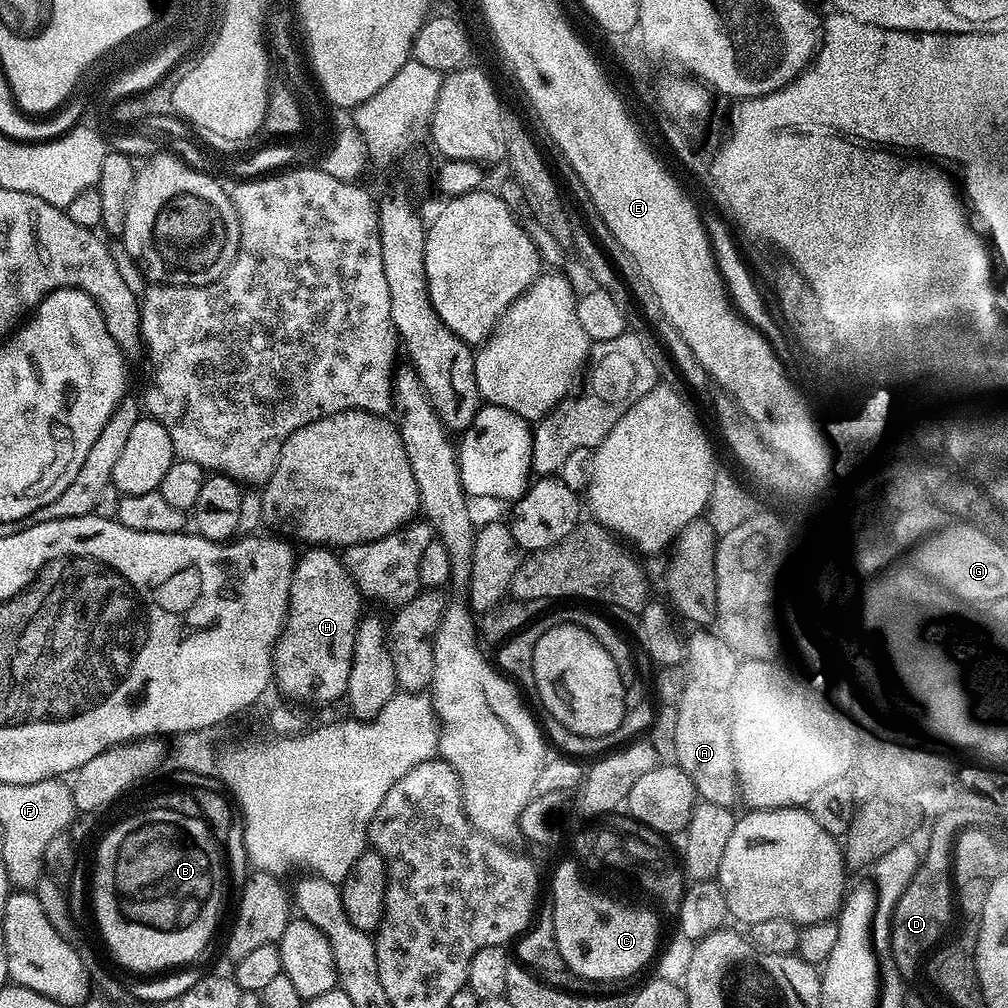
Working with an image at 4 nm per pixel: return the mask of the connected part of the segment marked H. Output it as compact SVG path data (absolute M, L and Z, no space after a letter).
M312 546L304 550L304 553L299 553L296 566L292 569L288 619L285 620L284 629L276 639L276 648L272 651L272 675L275 687L280 687L288 695L285 697L289 701L313 700L316 704L328 704L339 696L341 699L347 693L356 626L362 616L360 603L362 603L360 591L344 569L343 559L331 547Z

